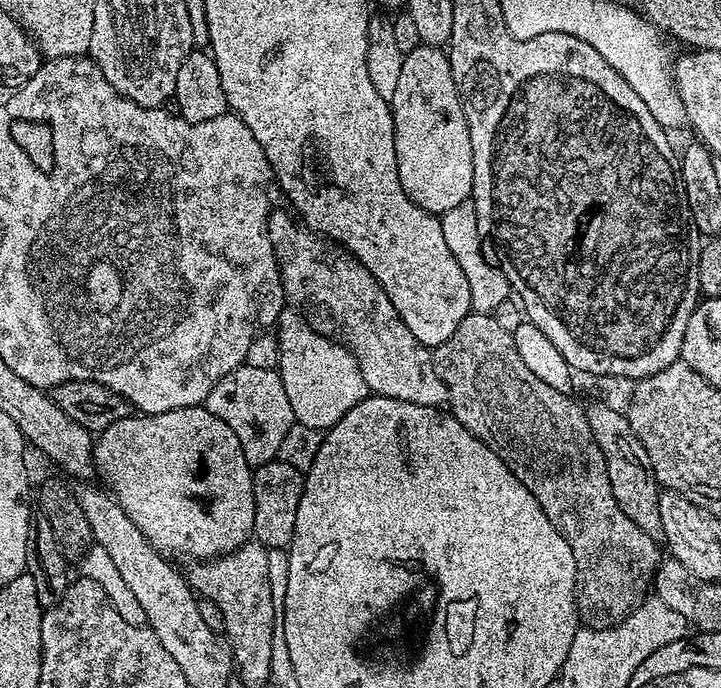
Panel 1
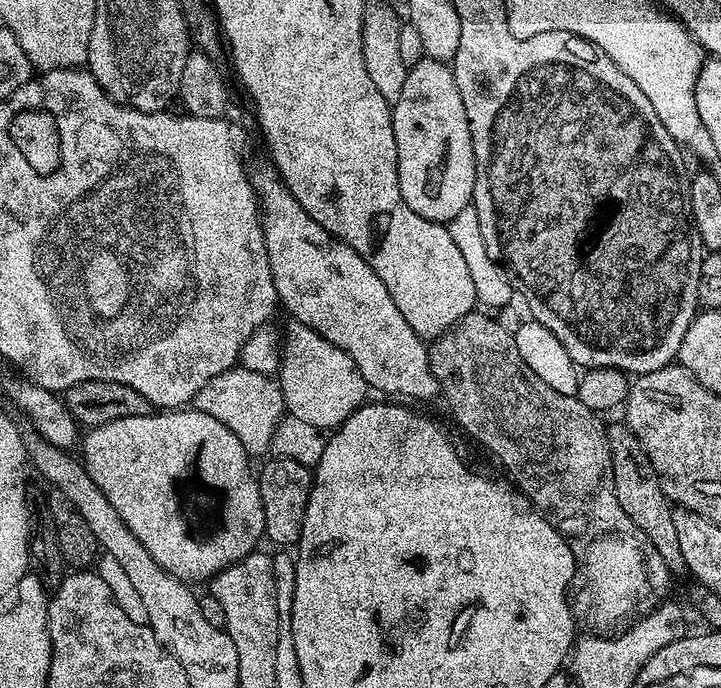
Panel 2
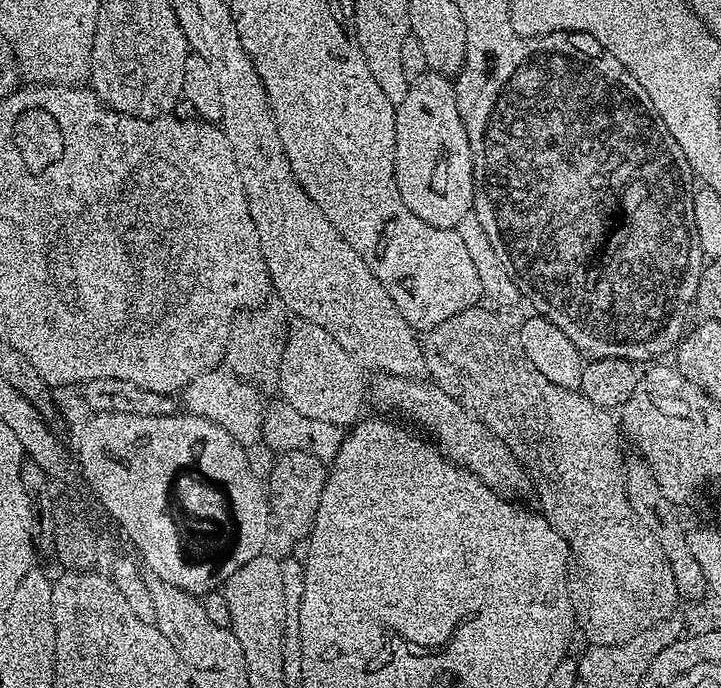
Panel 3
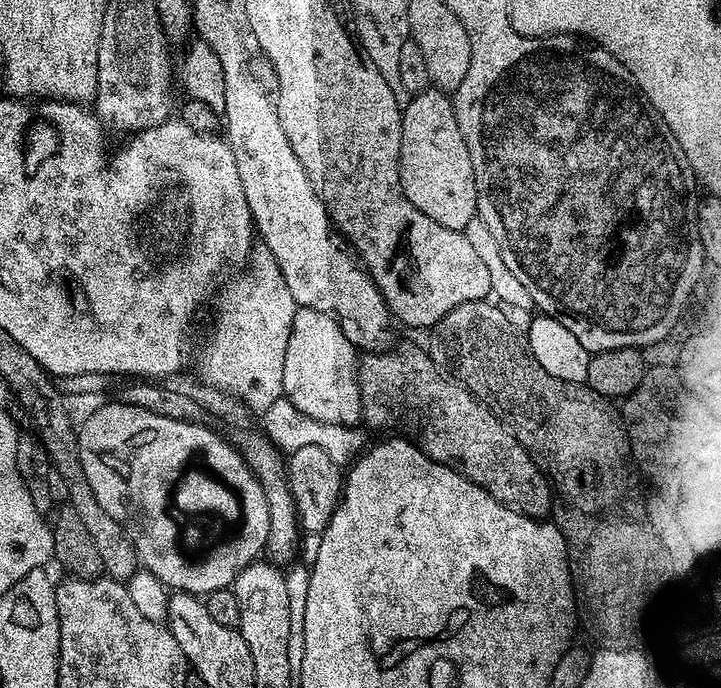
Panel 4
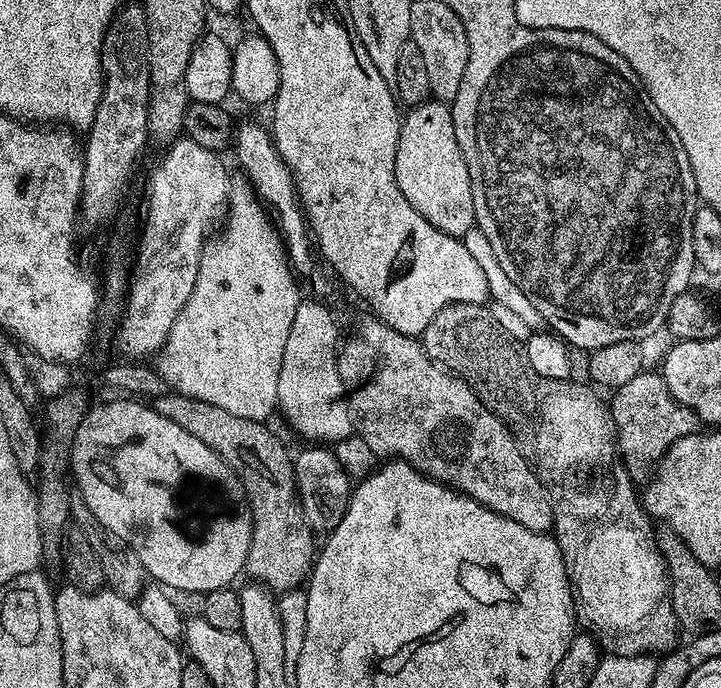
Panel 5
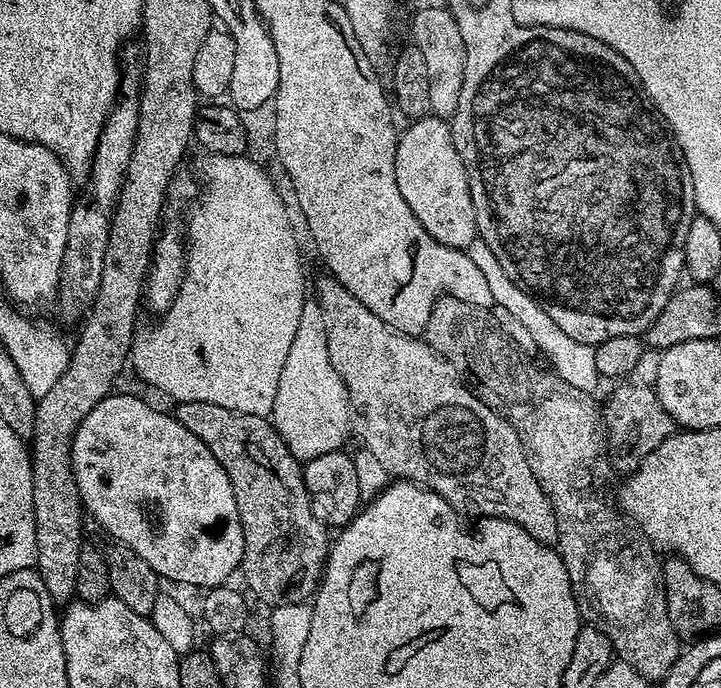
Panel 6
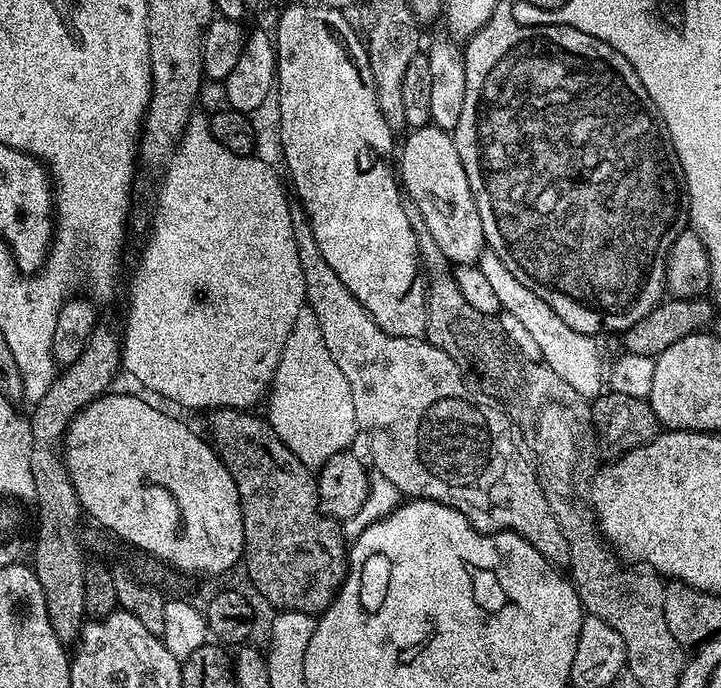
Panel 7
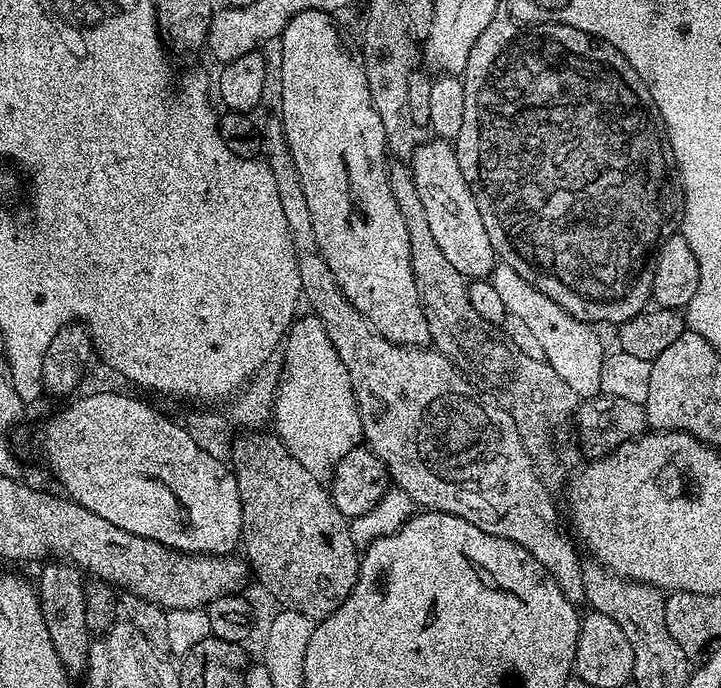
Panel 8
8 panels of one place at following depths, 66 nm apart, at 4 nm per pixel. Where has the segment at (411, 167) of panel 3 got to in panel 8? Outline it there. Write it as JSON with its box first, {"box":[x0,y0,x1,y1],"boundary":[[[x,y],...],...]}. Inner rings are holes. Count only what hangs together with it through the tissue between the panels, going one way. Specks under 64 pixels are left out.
{"box":[410,138,498,278],"boundary":[[[431,138],[417,144],[416,152],[410,161],[410,175],[414,186],[418,190],[418,198],[422,198],[422,207],[426,209],[426,219],[430,225],[430,231],[450,261],[450,266],[458,270],[466,278],[484,278],[495,269],[498,257],[494,246],[490,246],[490,234],[486,234],[486,226],[482,226],[482,214],[478,214],[478,202],[474,202],[474,194],[462,174],[462,166],[458,166],[456,149],[447,139]]]}

